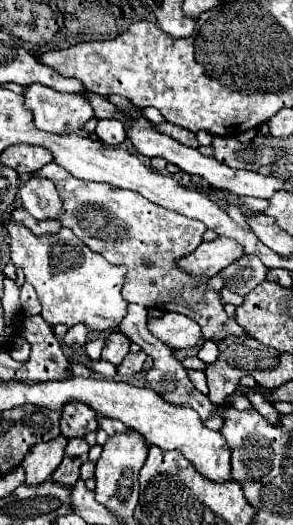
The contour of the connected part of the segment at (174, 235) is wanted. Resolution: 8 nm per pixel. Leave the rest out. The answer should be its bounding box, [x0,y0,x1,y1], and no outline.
[38,163,244,343]

